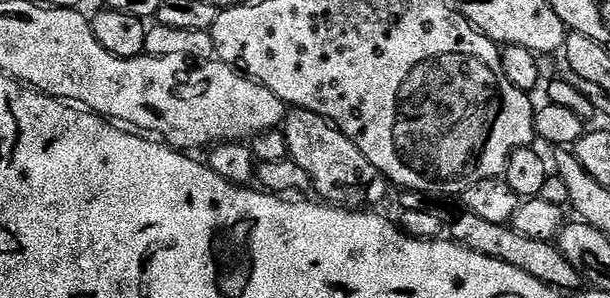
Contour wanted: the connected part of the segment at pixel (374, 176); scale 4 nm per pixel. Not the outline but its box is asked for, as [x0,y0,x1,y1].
[283,108,391,210]

